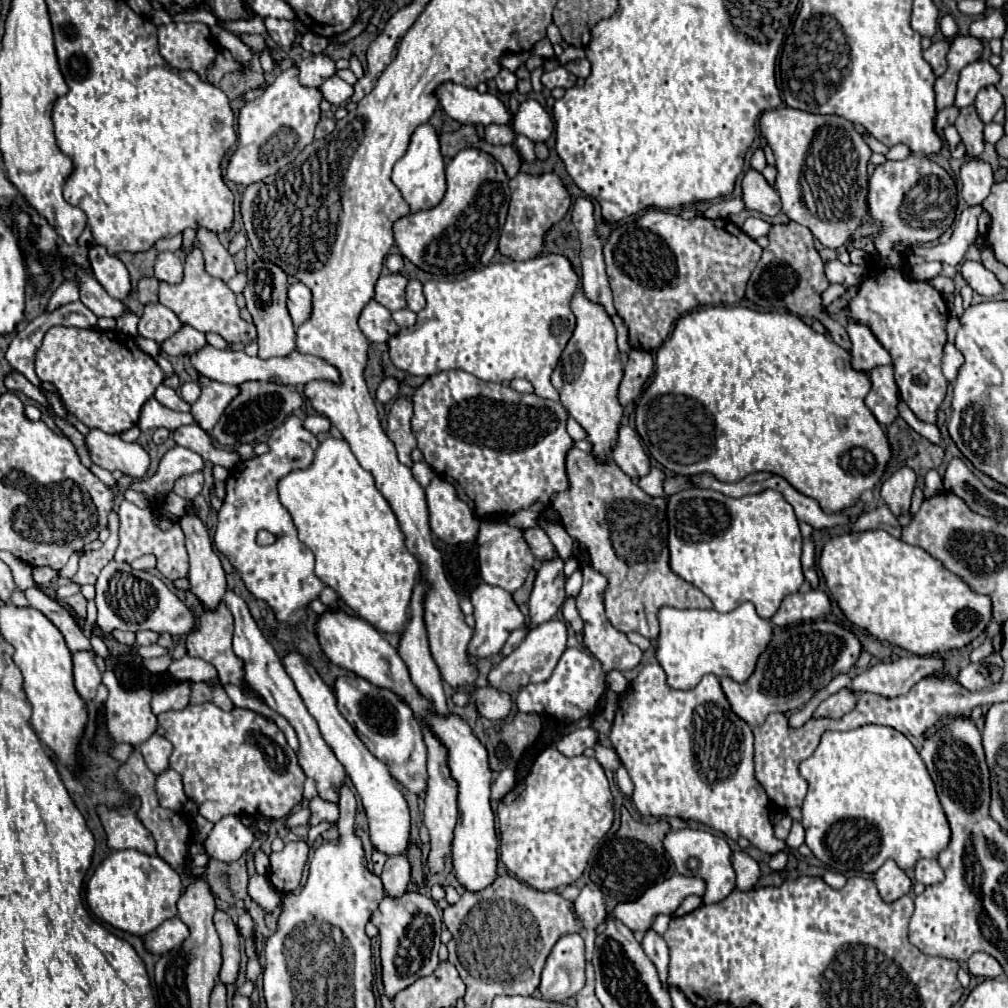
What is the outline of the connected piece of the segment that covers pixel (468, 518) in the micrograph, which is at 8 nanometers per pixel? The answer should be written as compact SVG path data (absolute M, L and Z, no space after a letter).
M433 477L425 487L431 531L445 543L467 543L477 537L479 519L459 499L455 487L443 477Z

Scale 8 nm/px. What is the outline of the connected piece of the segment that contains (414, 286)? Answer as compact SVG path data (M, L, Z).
M411 279L407 285L407 307L415 313L419 313L425 307L425 295L423 285L417 279Z

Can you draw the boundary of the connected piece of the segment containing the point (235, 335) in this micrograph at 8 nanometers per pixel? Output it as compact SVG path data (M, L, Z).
M193 247L185 261L185 277L179 285L161 283L159 285L159 301L169 307L185 325L201 333L219 333L227 343L249 343L257 337L257 329L253 323L245 323L239 315L239 307L235 303L235 293L215 277L209 277L203 269L203 255L197 247Z

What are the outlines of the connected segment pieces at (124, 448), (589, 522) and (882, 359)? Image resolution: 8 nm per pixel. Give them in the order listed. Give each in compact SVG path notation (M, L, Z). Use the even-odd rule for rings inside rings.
M91 429L85 437L91 461L103 469L119 469L121 473L141 479L149 469L149 455L137 443L125 443L119 435L109 435L99 429Z
M575 447L569 449L569 455L565 457L565 471L569 475L569 489L557 491L551 505L559 513L565 531L587 547L593 567L609 579L609 587L605 591L605 611L615 629L623 633L649 633L649 639L655 641L659 631L657 611L661 607L713 607L709 597L677 577L669 567L663 497L651 499L639 485L633 485L613 461L597 463L589 453Z
M849 317L847 333L849 333L851 343L853 343L851 355L853 355L853 367L855 369L871 371L877 365L889 365L891 363L891 355L885 351L885 347L877 341L873 331L865 323L859 323L859 321Z

